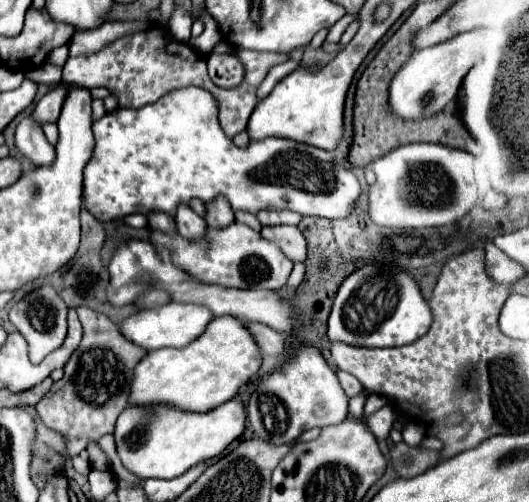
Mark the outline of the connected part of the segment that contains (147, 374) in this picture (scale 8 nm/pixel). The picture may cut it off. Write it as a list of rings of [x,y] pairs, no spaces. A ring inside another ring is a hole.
[[[216,317],[206,331],[200,335],[200,339],[192,341],[190,345],[182,349],[156,349],[150,351],[134,369],[134,381],[130,391],[128,405],[152,405],[152,403],[170,403],[186,411],[210,411],[232,397],[238,395],[240,387],[250,381],[252,375],[258,373],[262,367],[262,353],[254,339],[254,335],[248,331],[248,325],[244,321],[238,321],[236,317]]]

